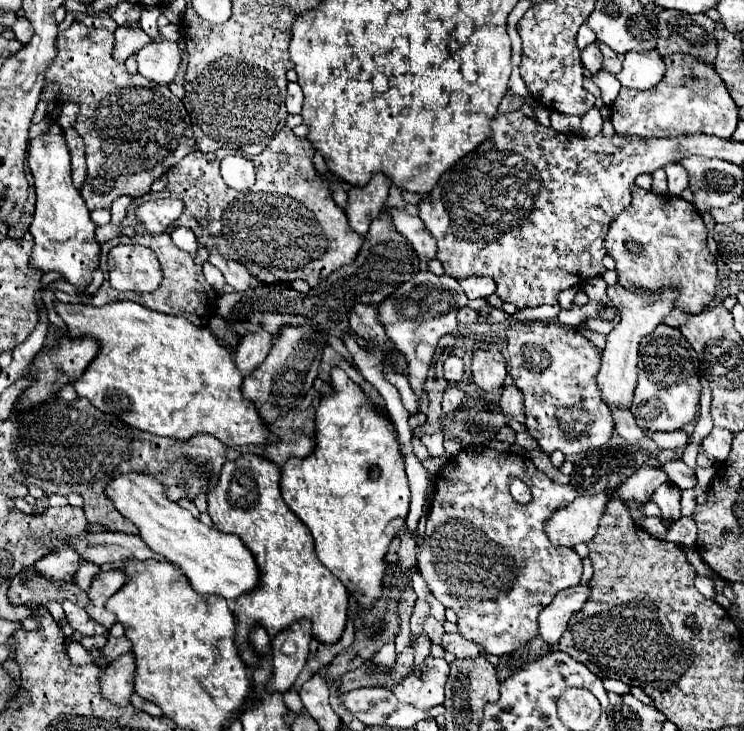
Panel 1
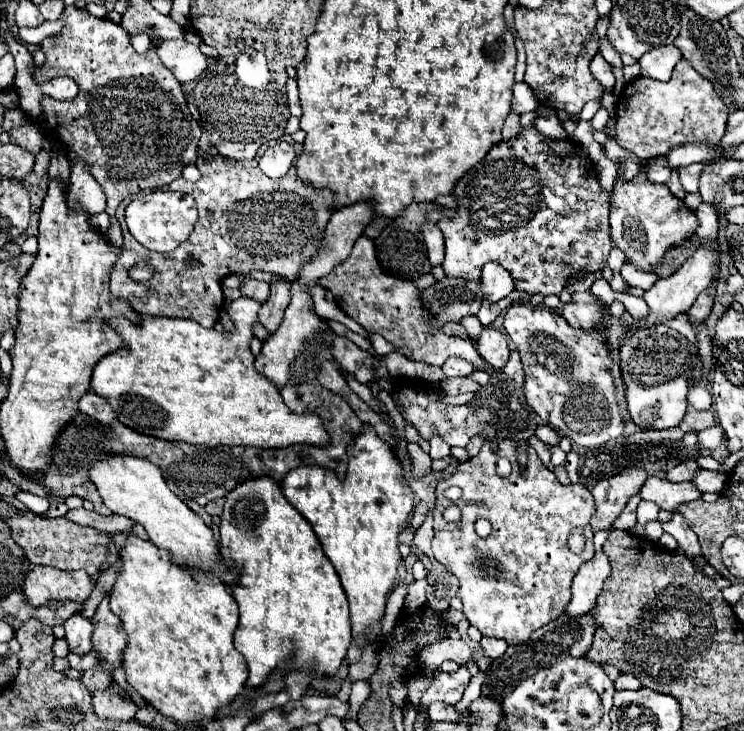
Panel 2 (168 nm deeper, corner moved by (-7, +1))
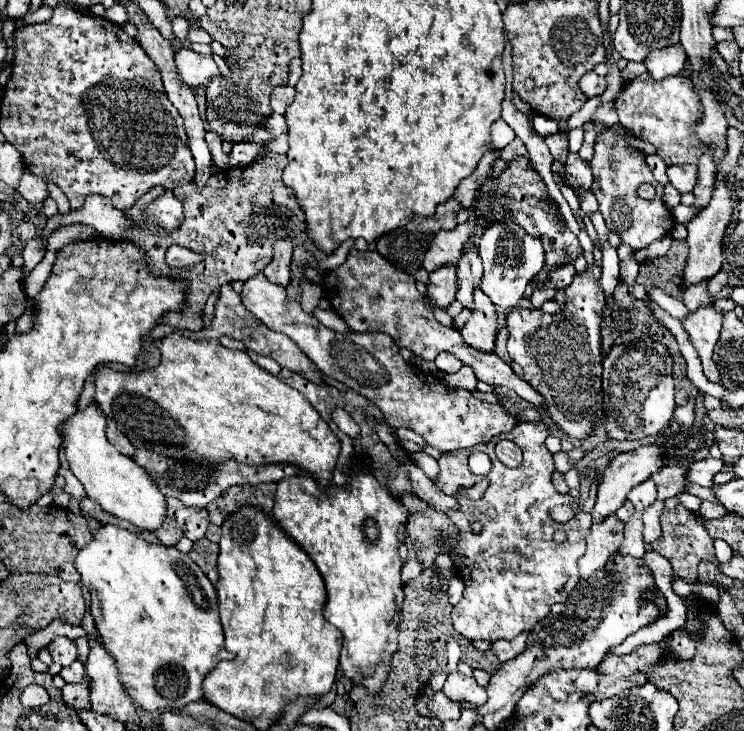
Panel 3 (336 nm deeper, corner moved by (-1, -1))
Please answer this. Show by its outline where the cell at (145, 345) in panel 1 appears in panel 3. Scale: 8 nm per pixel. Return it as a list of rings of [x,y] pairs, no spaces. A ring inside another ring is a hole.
[[[172,332],[164,338],[152,338],[146,334],[142,344],[144,348],[154,346],[160,350],[162,360],[158,366],[130,372],[100,366],[94,382],[96,402],[102,406],[104,414],[118,424],[118,430],[128,436],[132,446],[192,462],[222,462],[234,458],[244,464],[296,464],[314,474],[320,486],[330,486],[340,442],[318,412],[308,404],[306,396],[262,370],[246,352],[228,350],[218,340],[192,340],[180,332]]]

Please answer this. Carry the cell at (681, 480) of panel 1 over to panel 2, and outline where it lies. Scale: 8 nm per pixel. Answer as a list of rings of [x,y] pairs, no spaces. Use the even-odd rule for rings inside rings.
[[[698,470],[694,480],[692,480],[702,492],[714,492],[714,494],[722,494],[726,482],[728,482],[728,476],[726,474],[718,474],[718,472],[712,472],[712,470]]]

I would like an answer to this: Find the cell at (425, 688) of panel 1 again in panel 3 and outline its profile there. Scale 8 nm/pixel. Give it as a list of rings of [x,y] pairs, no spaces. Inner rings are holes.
[[[452,672],[442,688],[442,692],[454,702],[470,702],[474,706],[486,704],[486,690],[476,684],[472,676],[464,676],[460,672]]]

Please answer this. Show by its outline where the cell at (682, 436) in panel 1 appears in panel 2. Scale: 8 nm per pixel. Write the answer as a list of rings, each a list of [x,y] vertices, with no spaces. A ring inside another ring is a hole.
[[[712,426],[712,428],[706,428],[702,432],[698,432],[698,442],[702,444],[702,448],[718,448],[722,444],[722,438],[724,438],[724,430],[720,430],[720,426]]]

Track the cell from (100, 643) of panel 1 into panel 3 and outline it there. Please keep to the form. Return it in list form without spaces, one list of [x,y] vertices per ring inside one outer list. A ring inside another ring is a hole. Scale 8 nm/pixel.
[[[76,660],[76,662],[72,662],[70,666],[62,668],[62,670],[60,670],[60,676],[62,676],[66,682],[72,682],[72,684],[82,682],[82,680],[84,680],[84,664],[82,664],[82,660]]]

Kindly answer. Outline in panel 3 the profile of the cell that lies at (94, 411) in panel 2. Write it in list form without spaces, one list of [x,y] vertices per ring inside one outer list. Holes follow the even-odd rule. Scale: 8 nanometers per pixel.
[[[106,418],[106,436],[108,436],[110,444],[112,444],[118,452],[122,452],[122,454],[126,454],[126,456],[132,456],[132,454],[134,454],[134,446],[128,442],[128,438],[116,428],[116,424],[114,424],[110,418]]]

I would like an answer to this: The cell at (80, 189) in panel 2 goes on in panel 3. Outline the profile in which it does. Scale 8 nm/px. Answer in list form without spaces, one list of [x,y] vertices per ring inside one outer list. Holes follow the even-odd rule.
[[[88,194],[82,208],[78,210],[70,210],[68,214],[58,214],[58,216],[50,216],[48,224],[44,230],[48,230],[52,234],[52,230],[66,226],[66,224],[74,224],[74,222],[82,222],[92,226],[94,230],[98,230],[102,236],[106,238],[124,238],[126,228],[130,226],[128,218],[124,216],[124,212],[116,210],[110,200],[106,200],[100,194]]]

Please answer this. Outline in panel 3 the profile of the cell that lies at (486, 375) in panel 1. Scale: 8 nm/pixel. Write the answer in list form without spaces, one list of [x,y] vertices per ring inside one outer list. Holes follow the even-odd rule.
[[[480,288],[474,292],[474,310],[466,326],[460,330],[464,342],[480,352],[494,352],[496,342],[496,308],[486,300]]]

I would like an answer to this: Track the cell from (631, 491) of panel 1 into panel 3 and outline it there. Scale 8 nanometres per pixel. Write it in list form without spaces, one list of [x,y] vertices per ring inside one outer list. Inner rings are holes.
[[[708,458],[708,460],[698,460],[694,462],[690,468],[688,468],[688,482],[696,482],[700,486],[710,486],[712,484],[712,478],[716,472],[720,472],[724,466],[722,460],[714,460],[714,458]]]

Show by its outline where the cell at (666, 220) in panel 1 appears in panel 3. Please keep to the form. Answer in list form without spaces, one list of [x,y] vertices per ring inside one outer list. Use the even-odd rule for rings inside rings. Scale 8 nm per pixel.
[[[614,124],[608,132],[604,132],[596,140],[594,158],[590,160],[590,168],[594,174],[592,192],[598,198],[600,212],[606,220],[606,226],[620,236],[622,244],[628,244],[632,250],[640,250],[668,236],[674,230],[674,216],[662,200],[664,186],[654,180],[648,164],[644,162],[644,154],[626,144],[624,134],[626,134],[626,128],[622,128],[620,124]],[[644,182],[656,188],[656,196],[652,200],[644,200],[638,196],[638,186]]]

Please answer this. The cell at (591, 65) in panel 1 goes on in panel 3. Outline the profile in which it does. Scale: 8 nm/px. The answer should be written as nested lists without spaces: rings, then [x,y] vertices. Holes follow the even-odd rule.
[[[586,72],[580,80],[580,88],[588,98],[592,98],[592,96],[598,96],[606,90],[606,80],[602,76],[598,76],[596,72]]]

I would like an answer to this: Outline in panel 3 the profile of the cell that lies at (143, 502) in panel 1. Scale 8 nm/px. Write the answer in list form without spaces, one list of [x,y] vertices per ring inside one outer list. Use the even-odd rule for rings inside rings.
[[[92,404],[86,410],[78,410],[70,420],[62,424],[62,436],[66,444],[66,458],[70,462],[70,470],[84,486],[86,494],[102,506],[112,516],[122,520],[130,520],[140,530],[156,532],[168,514],[166,496],[158,490],[158,484],[148,476],[148,472],[138,466],[132,458],[120,454],[108,440],[104,432],[106,420],[102,420],[102,412]]]

